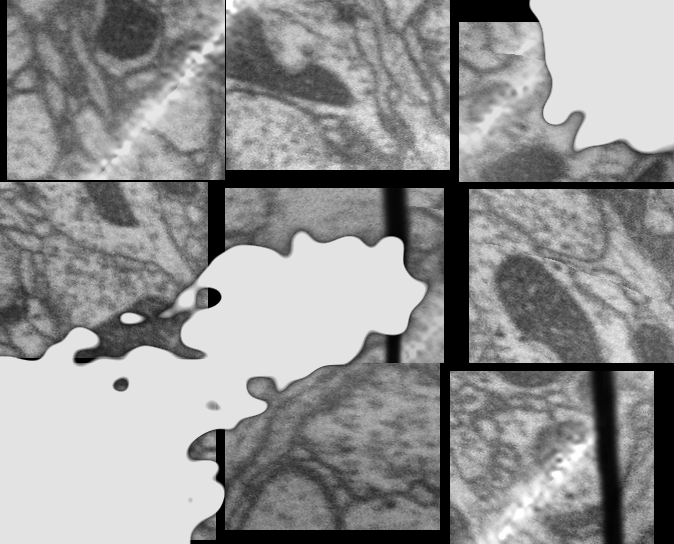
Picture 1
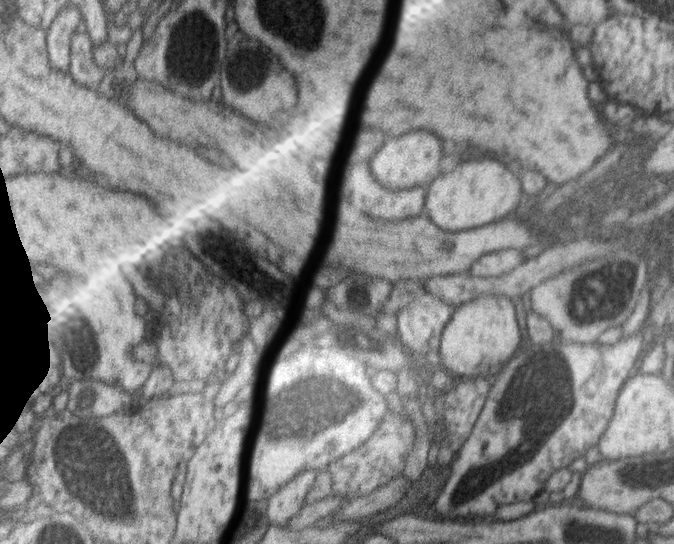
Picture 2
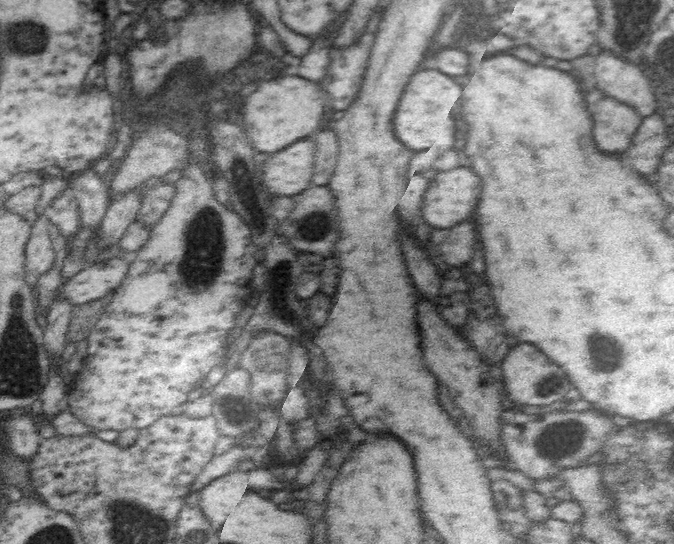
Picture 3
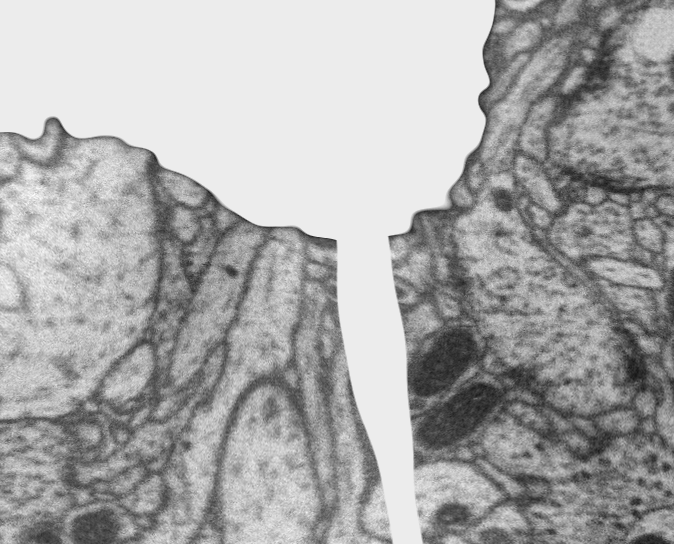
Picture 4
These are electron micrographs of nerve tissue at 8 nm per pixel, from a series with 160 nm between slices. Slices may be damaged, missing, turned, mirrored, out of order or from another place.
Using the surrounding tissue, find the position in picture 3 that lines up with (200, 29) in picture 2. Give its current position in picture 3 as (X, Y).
(574, 431)

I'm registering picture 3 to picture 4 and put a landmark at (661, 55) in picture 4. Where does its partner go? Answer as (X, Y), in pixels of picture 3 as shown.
(66, 30)

